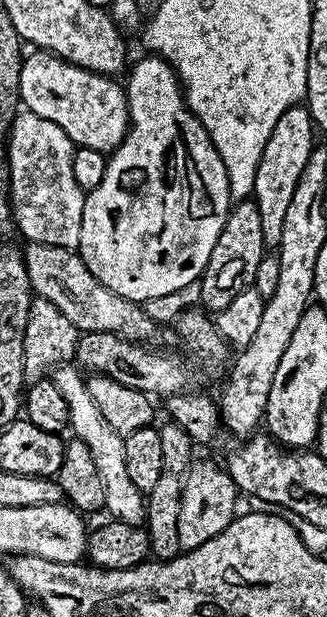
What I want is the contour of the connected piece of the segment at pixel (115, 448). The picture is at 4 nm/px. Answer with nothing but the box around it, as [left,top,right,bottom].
[51,366,146,525]

